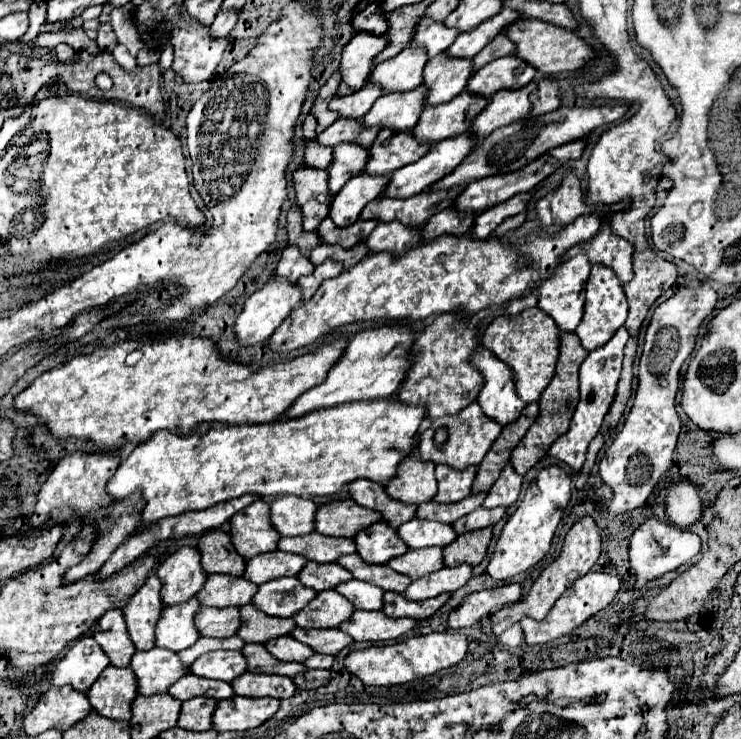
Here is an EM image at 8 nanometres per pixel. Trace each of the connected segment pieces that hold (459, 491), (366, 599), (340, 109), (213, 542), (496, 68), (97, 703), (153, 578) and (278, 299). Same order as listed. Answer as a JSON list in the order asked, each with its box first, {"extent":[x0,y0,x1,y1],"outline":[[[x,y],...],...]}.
[{"extent":[433,465,477,503],"outline":[[[437,465],[435,477],[439,481],[439,491],[433,501],[455,503],[455,501],[465,499],[471,493],[471,485],[473,485],[475,475],[477,475],[477,467],[467,467],[467,469],[459,471],[449,465]]]},{"extent":[335,579,383,611],"outline":[[[351,579],[347,583],[341,583],[335,587],[343,597],[347,597],[357,609],[365,609],[365,611],[379,611],[383,609],[383,589],[379,589],[377,585],[359,581],[359,579]]]},{"extent":[329,85,383,119],"outline":[[[365,85],[353,95],[333,97],[333,101],[329,103],[329,111],[339,113],[339,117],[343,119],[359,119],[363,117],[363,113],[367,113],[367,109],[371,109],[379,95],[383,95],[381,89],[375,89],[375,85]]]},{"extent":[197,531,247,577],"outline":[[[209,531],[201,537],[197,549],[201,553],[201,565],[209,575],[225,573],[225,575],[241,577],[245,573],[247,561],[239,553],[235,553],[229,533]]]},{"extent":[467,55,535,97],"outline":[[[511,55],[503,59],[495,59],[487,63],[483,69],[475,71],[467,81],[467,91],[479,97],[493,97],[501,89],[521,89],[525,87],[533,77],[535,69]]]},{"extent":[87,665,137,719],"outline":[[[109,665],[87,691],[89,703],[109,719],[131,719],[131,703],[137,697],[137,677],[131,667]]]},{"extent":[123,575,163,651],"outline":[[[149,575],[145,585],[123,607],[131,641],[139,651],[147,651],[155,645],[155,625],[163,609],[161,581],[157,575]]]},{"extent":[233,279,301,345],"outline":[[[269,279],[259,291],[255,291],[243,305],[243,311],[237,315],[235,325],[233,325],[233,333],[237,343],[241,345],[253,345],[259,341],[267,341],[271,337],[271,333],[275,331],[275,327],[281,325],[281,321],[301,303],[301,293],[297,285],[291,285],[289,281],[281,281],[281,279]]]}]

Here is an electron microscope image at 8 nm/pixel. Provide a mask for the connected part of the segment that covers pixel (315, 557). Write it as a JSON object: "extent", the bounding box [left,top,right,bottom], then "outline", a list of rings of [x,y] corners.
{"extent":[279,533,355,563],"outline":[[[309,533],[303,537],[283,537],[279,549],[287,553],[297,553],[317,563],[331,563],[343,555],[355,553],[355,541],[345,537],[327,537],[321,533]]]}

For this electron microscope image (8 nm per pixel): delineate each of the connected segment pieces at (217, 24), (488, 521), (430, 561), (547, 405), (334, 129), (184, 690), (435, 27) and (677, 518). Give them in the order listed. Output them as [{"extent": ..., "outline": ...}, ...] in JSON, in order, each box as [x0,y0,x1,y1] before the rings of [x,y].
[{"extent":[211,9,237,39],"outline":[[[229,9],[229,11],[223,11],[223,13],[217,13],[215,21],[211,23],[211,37],[217,39],[217,37],[229,37],[229,31],[233,29],[237,21],[237,11],[235,9]]]},{"extent":[453,507,505,535],"outline":[[[479,507],[479,509],[475,509],[473,513],[461,517],[459,521],[455,521],[455,523],[453,523],[453,529],[455,529],[459,535],[463,535],[463,533],[469,533],[469,531],[475,531],[475,529],[493,527],[503,515],[505,515],[505,507],[495,507],[495,509]]]},{"extent":[387,549,445,579],"outline":[[[409,549],[405,555],[395,557],[387,565],[397,573],[409,575],[411,579],[419,579],[445,567],[443,549]]]},{"extent":[511,331,587,475],"outline":[[[561,331],[559,343],[561,343],[559,345],[559,361],[557,361],[555,375],[553,375],[551,383],[541,393],[541,399],[539,399],[539,417],[535,419],[535,423],[531,425],[531,429],[527,431],[527,435],[521,439],[521,443],[511,453],[511,465],[515,467],[515,471],[519,475],[525,475],[549,451],[551,443],[555,439],[559,439],[563,433],[567,433],[569,421],[571,421],[573,411],[575,411],[575,407],[579,403],[579,379],[577,379],[577,371],[579,371],[579,365],[581,365],[583,357],[587,355],[587,351],[583,349],[583,345],[581,345],[581,341],[579,341],[579,337],[575,333]]]},{"extent":[317,119,379,147],"outline":[[[337,119],[333,125],[329,125],[323,133],[317,135],[317,143],[333,147],[339,143],[357,143],[361,147],[371,145],[371,141],[375,141],[379,129],[363,129],[363,125],[359,121],[343,121]]]},{"extent":[169,673,233,701],"outline":[[[189,673],[187,677],[181,677],[175,685],[171,685],[169,693],[179,699],[179,701],[187,701],[193,697],[213,697],[213,699],[229,699],[233,697],[233,687],[225,681],[217,681],[217,679],[205,679],[205,677],[197,677],[193,673]]]},{"extent":[409,19,459,57],"outline":[[[421,19],[409,41],[409,47],[423,47],[429,57],[435,57],[449,49],[457,35],[459,33],[455,33],[453,29],[443,29],[443,23]]]},{"extent":[665,481,701,527],"outline":[[[679,481],[671,487],[665,499],[665,513],[677,527],[689,527],[701,519],[701,499],[689,481]]]}]

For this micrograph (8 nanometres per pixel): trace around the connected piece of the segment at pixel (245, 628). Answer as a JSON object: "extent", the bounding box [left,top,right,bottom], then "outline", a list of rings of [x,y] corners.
{"extent":[239,603,295,643],"outline":[[[253,603],[241,607],[241,627],[239,627],[239,637],[245,643],[265,643],[269,639],[275,639],[279,635],[289,635],[291,629],[295,629],[293,619],[281,619],[281,617],[271,617],[259,611]]]}

